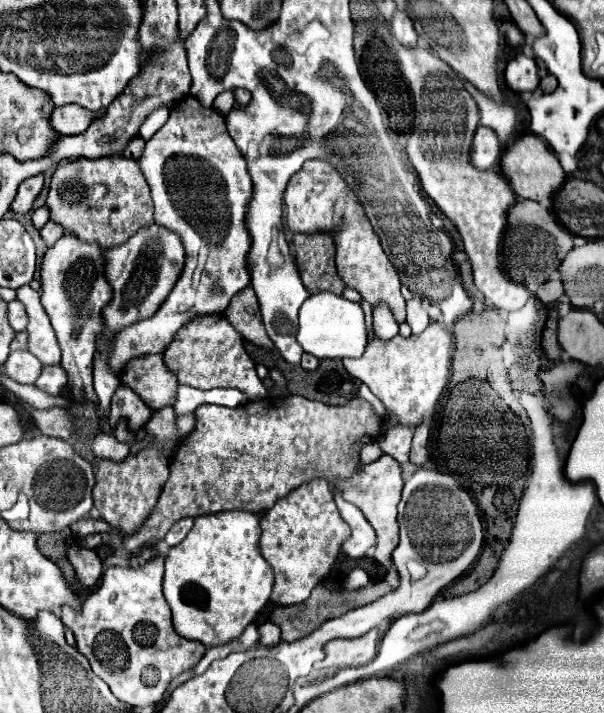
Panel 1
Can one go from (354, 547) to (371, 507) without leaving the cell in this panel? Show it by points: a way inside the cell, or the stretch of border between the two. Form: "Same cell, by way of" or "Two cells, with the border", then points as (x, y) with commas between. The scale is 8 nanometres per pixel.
Two cells, with the border (345, 497), (346, 501), (358, 507), (374, 528), (377, 535), (376, 547)

